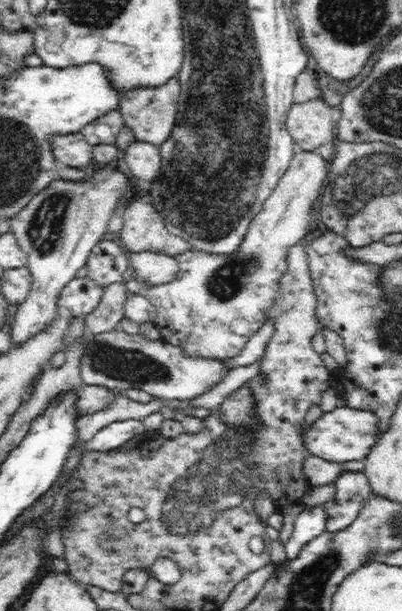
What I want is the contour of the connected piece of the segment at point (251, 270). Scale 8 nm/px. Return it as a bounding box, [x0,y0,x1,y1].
[143,150,327,360]

